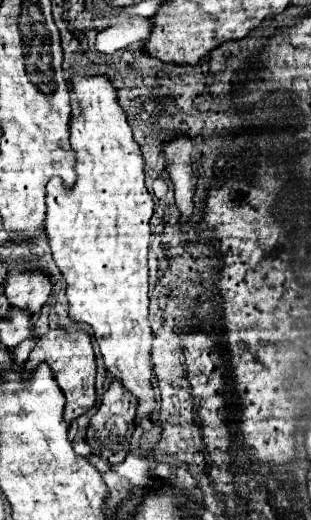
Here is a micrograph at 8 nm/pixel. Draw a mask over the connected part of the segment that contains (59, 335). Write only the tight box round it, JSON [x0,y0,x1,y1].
[24,329,96,423]

